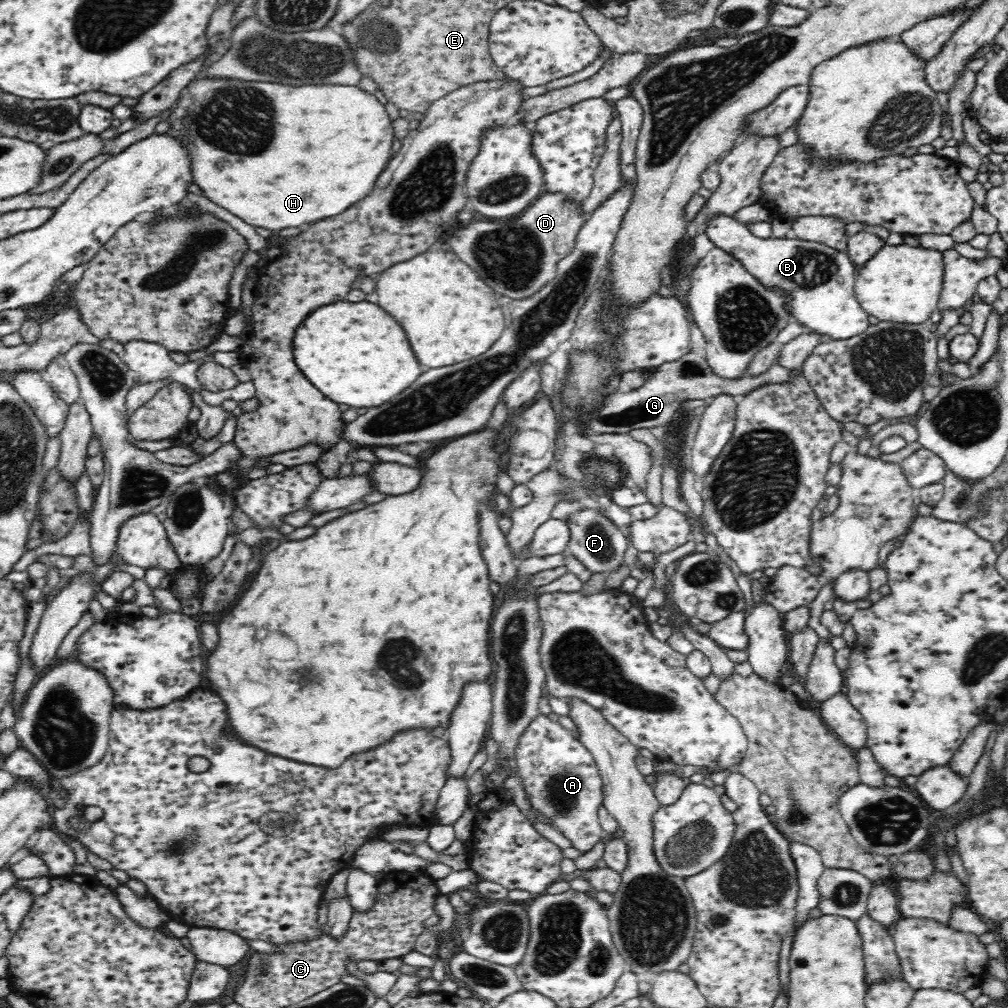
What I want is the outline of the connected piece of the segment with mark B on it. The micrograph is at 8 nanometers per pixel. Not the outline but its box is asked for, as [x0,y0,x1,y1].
[705,215,870,340]

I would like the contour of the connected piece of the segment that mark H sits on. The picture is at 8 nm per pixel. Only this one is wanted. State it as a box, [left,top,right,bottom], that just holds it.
[166,76,394,230]

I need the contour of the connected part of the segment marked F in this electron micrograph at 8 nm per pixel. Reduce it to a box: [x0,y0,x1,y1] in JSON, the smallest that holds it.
[567,509,629,574]

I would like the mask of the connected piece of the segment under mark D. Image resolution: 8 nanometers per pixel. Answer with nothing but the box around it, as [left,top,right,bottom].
[448,191,586,300]

